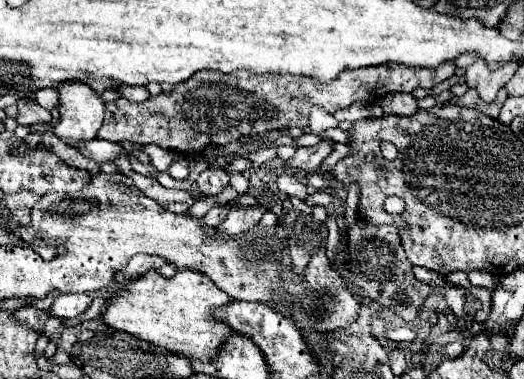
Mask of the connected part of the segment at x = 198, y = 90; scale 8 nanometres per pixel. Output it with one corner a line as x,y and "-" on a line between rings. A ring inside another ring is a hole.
443,63
437,69
431,67
407,67
407,65
381,65
381,67
363,67
353,71
343,71
341,77
337,77
333,83
323,85
309,77
297,77
297,75
253,75
251,71
237,71
233,75
221,75
219,71
197,71
197,75
191,75
185,83
175,85
169,93
159,93
157,97
149,97
143,103
131,103
123,97
105,103
105,121
99,129
97,137
107,141
133,141
139,145
155,143
159,147
165,147
167,151
177,151
187,157
195,153
203,153
211,145
227,145
231,141
237,141
241,135
255,135
265,131
275,131
283,127
307,127
307,115
313,105
323,107
329,113
335,113
339,109
347,109
355,101
371,103
373,99
379,99
387,93
411,93
415,87
435,87
441,81
449,79
455,73
455,63

